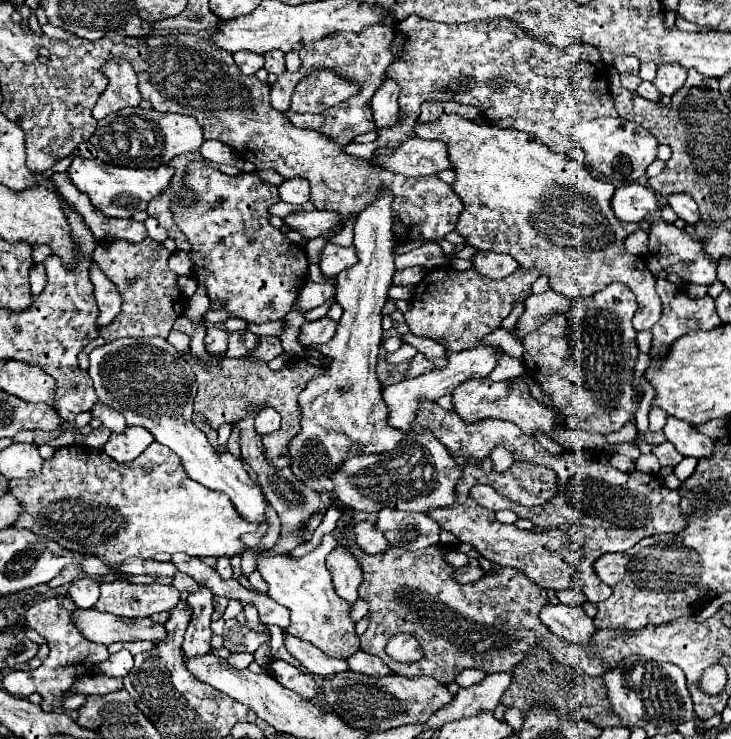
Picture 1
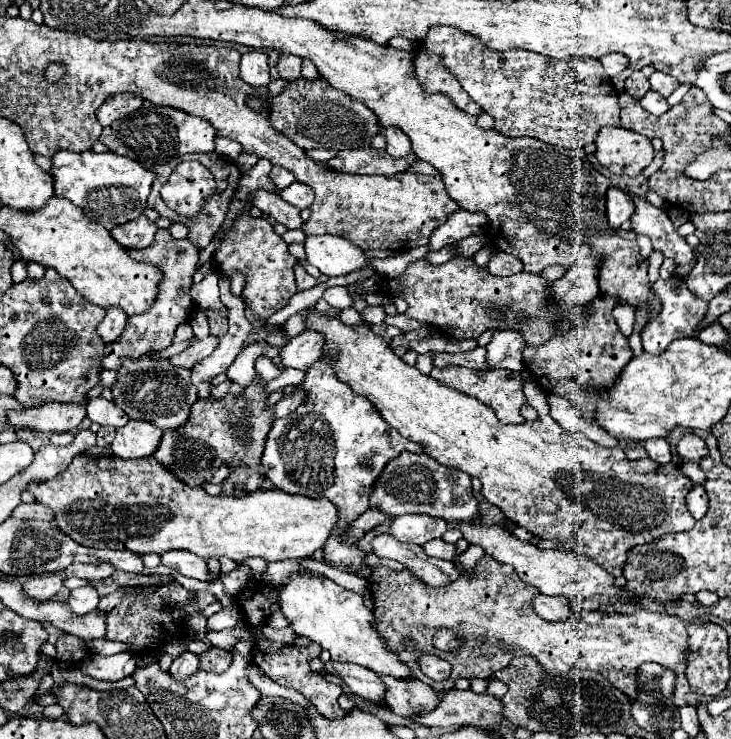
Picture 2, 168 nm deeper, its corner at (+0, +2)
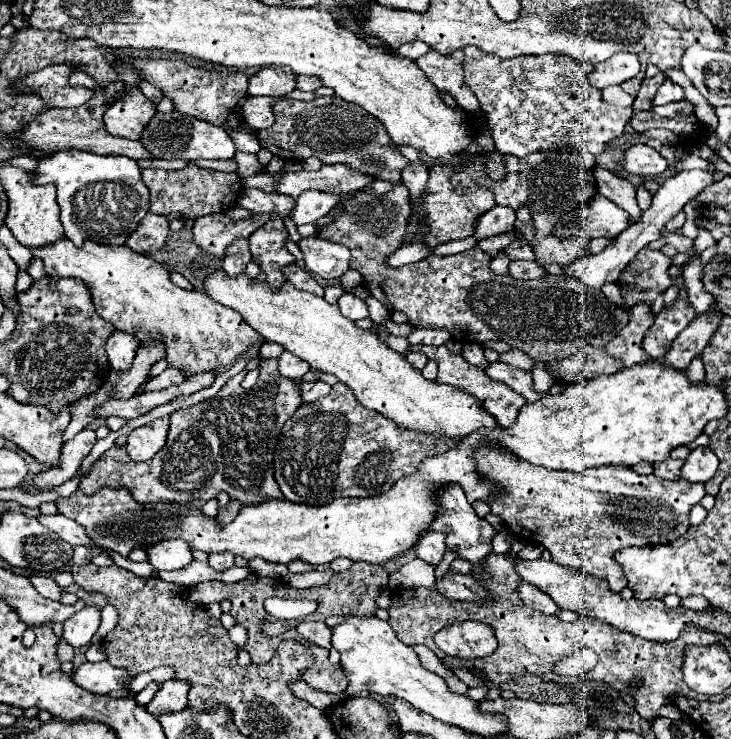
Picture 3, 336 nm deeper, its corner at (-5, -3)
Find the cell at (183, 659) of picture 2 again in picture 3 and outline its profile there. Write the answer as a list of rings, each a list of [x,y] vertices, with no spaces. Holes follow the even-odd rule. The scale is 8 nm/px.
[[[168,680],[160,686],[160,690],[156,692],[156,696],[152,698],[152,702],[146,706],[152,714],[160,716],[166,712],[178,712],[186,708],[186,692],[188,692],[190,684],[182,684],[180,680]]]

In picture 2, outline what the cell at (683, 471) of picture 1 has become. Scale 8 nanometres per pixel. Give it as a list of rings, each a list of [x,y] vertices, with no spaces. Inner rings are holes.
[[[693,483],[691,491],[687,495],[687,507],[689,507],[691,515],[695,515],[695,519],[703,517],[705,509],[707,509],[707,495],[699,483]]]

